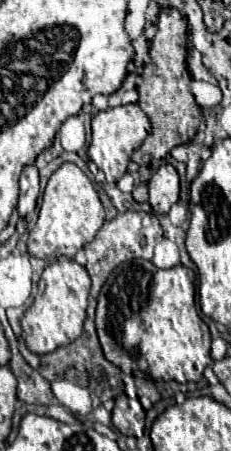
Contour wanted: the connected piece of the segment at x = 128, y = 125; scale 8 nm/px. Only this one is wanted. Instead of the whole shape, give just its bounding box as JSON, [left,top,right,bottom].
[87,103,151,183]

